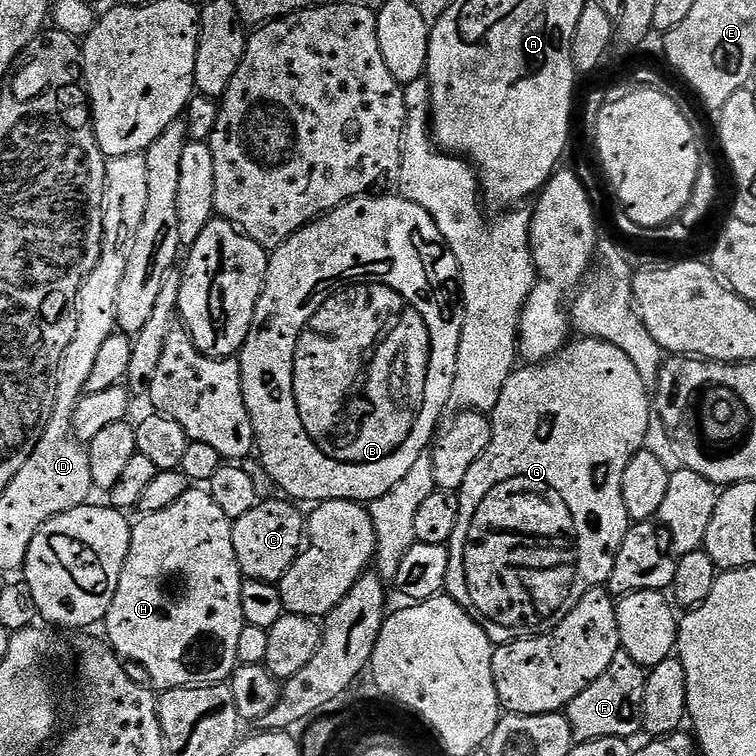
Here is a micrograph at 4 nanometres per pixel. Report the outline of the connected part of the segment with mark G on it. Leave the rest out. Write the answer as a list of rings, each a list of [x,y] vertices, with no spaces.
[[[576,338],[560,349],[555,356],[540,361],[539,364],[528,364],[517,367],[506,378],[500,391],[498,406],[490,413],[492,437],[490,446],[486,446],[486,454],[470,466],[466,474],[466,482],[462,482],[460,505],[458,506],[458,526],[454,526],[454,534],[448,541],[450,566],[446,574],[446,592],[482,626],[482,630],[491,638],[493,645],[510,644],[513,640],[526,640],[533,636],[544,636],[557,628],[578,606],[578,602],[592,588],[607,585],[610,574],[614,570],[614,562],[618,550],[622,546],[622,538],[626,538],[630,521],[626,514],[626,506],[622,502],[622,474],[626,474],[626,466],[630,466],[630,458],[644,448],[646,430],[650,426],[650,418],[654,414],[654,404],[650,399],[650,388],[642,382],[642,374],[638,374],[638,366],[605,340]]]

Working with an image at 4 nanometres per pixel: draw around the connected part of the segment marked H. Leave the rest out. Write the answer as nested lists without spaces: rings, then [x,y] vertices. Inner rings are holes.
[[[200,486],[189,487],[188,492],[182,494],[182,498],[178,498],[178,502],[174,502],[174,506],[166,506],[166,510],[149,512],[139,518],[140,521],[132,524],[130,550],[126,554],[126,562],[122,566],[122,578],[118,578],[118,590],[114,594],[114,602],[102,621],[102,628],[108,631],[107,643],[117,656],[125,661],[133,660],[152,679],[151,687],[160,692],[168,692],[172,688],[206,688],[209,684],[225,683],[236,669],[238,637],[241,636],[245,626],[242,614],[242,586],[245,577],[241,573],[238,558],[234,554],[233,521],[228,520],[226,514],[222,514],[218,502],[214,502],[212,495]]]

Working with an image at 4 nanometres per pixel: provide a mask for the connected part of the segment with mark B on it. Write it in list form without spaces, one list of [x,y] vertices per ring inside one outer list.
[[[365,194],[356,197],[355,200],[347,200],[345,204],[338,205],[334,211],[324,213],[320,219],[312,221],[312,223],[306,225],[304,228],[299,228],[284,245],[271,253],[268,261],[268,277],[264,283],[264,289],[262,290],[260,301],[256,307],[256,313],[252,319],[250,334],[246,338],[244,347],[238,353],[240,381],[242,382],[242,390],[244,391],[244,405],[250,414],[250,422],[256,435],[254,448],[258,453],[260,465],[266,470],[266,474],[270,474],[270,478],[276,483],[277,489],[285,497],[291,498],[296,502],[301,502],[300,500],[312,500],[311,502],[323,502],[325,500],[371,502],[382,498],[382,494],[394,490],[394,486],[398,486],[398,482],[402,482],[402,478],[406,478],[406,473],[412,469],[414,462],[418,462],[418,458],[429,451],[430,445],[433,443],[434,437],[438,432],[436,423],[439,422],[440,415],[445,415],[448,407],[448,399],[450,398],[450,390],[454,386],[454,374],[456,373],[456,363],[458,362],[458,342],[462,334],[462,326],[464,325],[464,302],[460,295],[460,267],[458,266],[458,262],[448,248],[448,244],[442,238],[442,234],[434,222],[434,218],[430,218],[430,214],[426,214],[426,210],[422,210],[422,206],[410,202],[406,197],[399,194],[393,194],[393,196],[372,195],[376,194]]]

